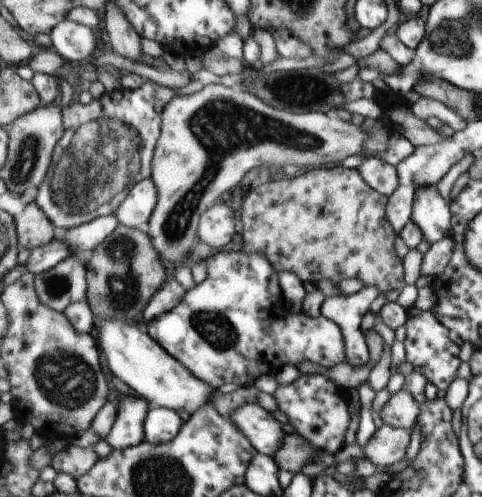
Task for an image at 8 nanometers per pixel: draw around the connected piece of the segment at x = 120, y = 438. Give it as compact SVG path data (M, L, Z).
M122 396L113 430L106 438L115 451L133 448L146 440L144 426L151 407L141 396Z

